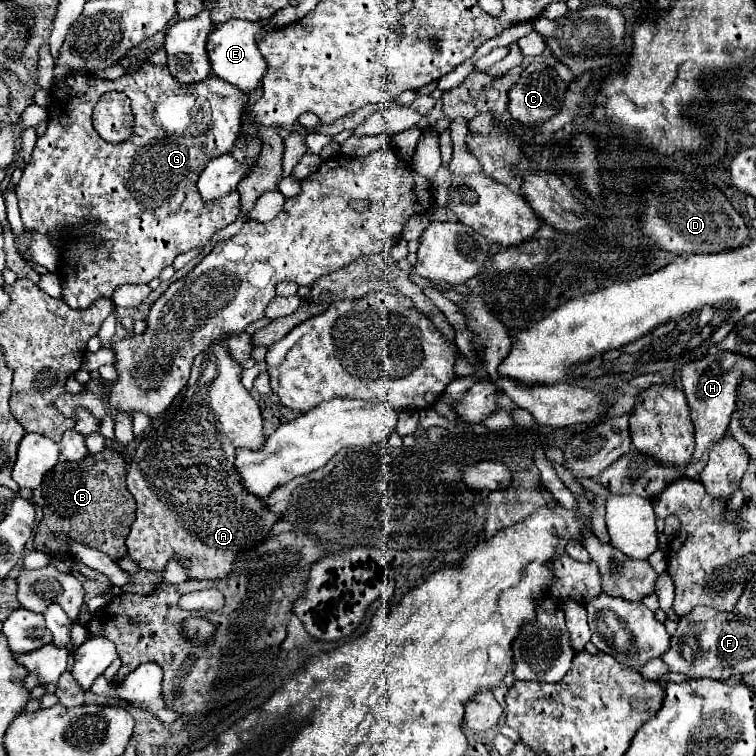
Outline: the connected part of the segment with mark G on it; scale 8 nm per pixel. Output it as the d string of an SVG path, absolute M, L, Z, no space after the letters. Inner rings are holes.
M143 62L139 66L137 72L131 72L131 74L125 74L117 80L103 80L103 78L97 78L97 76L91 76L91 74L85 74L85 72L75 72L75 74L67 74L63 76L51 90L49 94L51 102L47 106L47 112L49 112L49 122L47 122L47 132L43 136L37 138L37 144L35 144L35 150L33 150L33 158L31 162L27 164L27 168L23 170L23 176L21 176L21 182L17 186L17 200L19 200L19 212L21 212L21 220L23 220L23 226L31 232L57 232L61 236L61 246L59 246L59 266L57 266L57 274L61 278L61 288L63 288L63 302L69 304L71 308L75 310L83 310L87 308L89 304L93 304L97 298L109 298L113 294L115 288L123 286L123 284L149 284L153 278L157 278L161 274L163 268L171 266L175 256L195 248L195 246L205 246L211 242L211 236L215 232L219 232L221 228L225 228L227 224L235 222L237 216L239 216L239 194L233 190L217 200L211 200L211 202L205 202L197 190L197 180L203 172L203 168L207 166L209 160L221 156L221 154L227 154L231 150L231 146L235 144L235 140L239 138L239 132L241 132L241 114L243 114L243 108L249 104L249 96L245 92L239 92L235 86L219 80L217 76L209 76L207 80L201 80L201 82L195 82L195 84L181 84L177 82L169 68L163 66L163 64L153 64L153 62ZM111 90L117 90L117 92L123 92L129 96L131 100L131 106L133 106L133 116L135 116L135 122L133 122L133 134L125 140L125 142L119 142L119 144L109 144L105 142L93 128L91 124L91 104L97 104L99 98L105 94L105 92L111 92ZM85 236L99 236L99 240L105 240L109 242L111 246L111 258L105 262L105 266L95 266L89 262L87 258L87 250L85 250L85 244L89 242L89 238Z

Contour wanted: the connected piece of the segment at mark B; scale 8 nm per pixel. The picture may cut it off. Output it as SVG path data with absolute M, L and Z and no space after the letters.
M107 442L95 456L85 456L77 462L59 462L47 472L43 484L33 490L33 502L43 510L43 518L35 534L35 550L51 558L73 560L71 550L55 542L55 536L69 536L77 544L95 548L113 560L125 556L125 538L135 522L135 500L125 486L125 454L115 442Z

